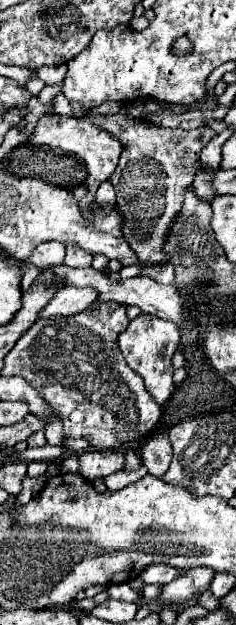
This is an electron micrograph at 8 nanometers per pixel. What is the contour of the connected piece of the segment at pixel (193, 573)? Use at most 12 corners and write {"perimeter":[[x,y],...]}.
{"perimeter":[[186,568],[162,584],[156,602],[182,606],[206,592],[216,572]]}

